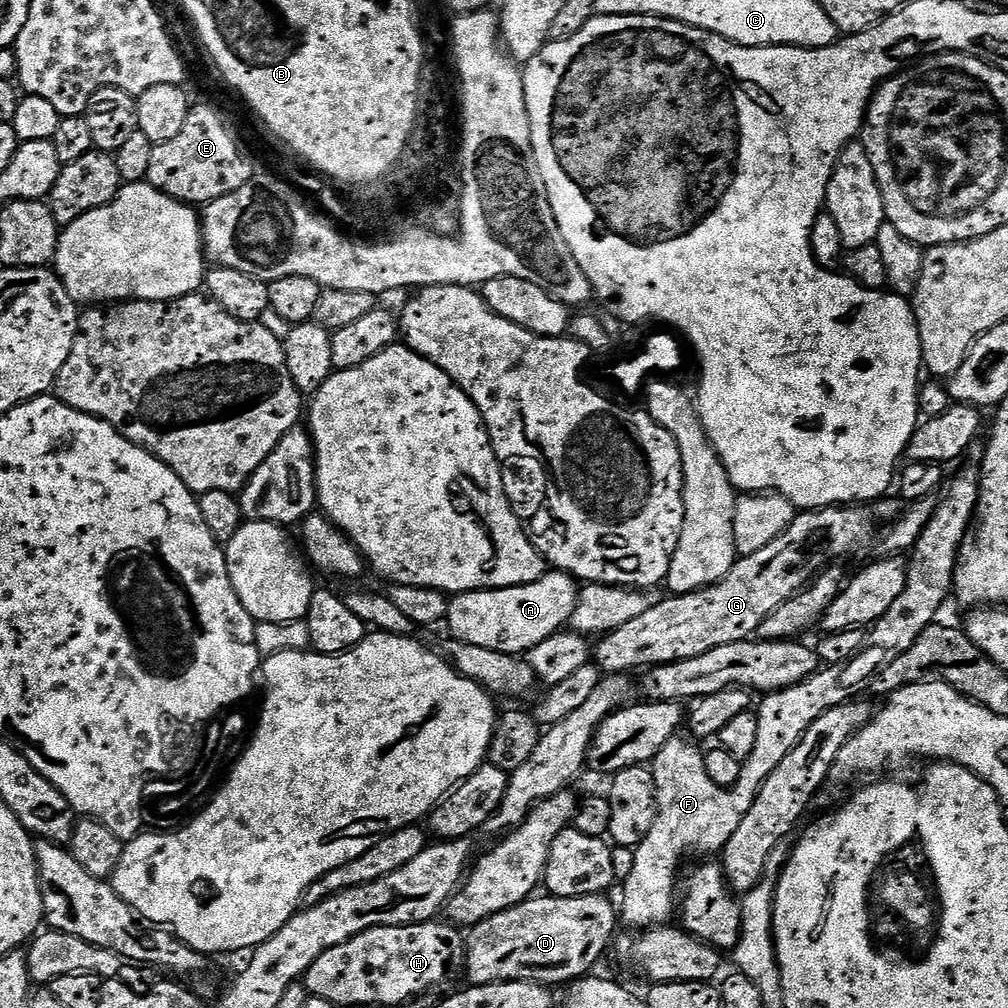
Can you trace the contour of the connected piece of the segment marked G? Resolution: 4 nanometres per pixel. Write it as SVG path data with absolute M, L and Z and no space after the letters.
M888 496L875 501L871 506L869 505L839 505L835 508L821 508L804 510L797 513L794 522L787 528L774 542L770 542L768 546L763 550L758 550L758 553L739 557L736 564L729 570L726 578L720 580L719 583L713 584L712 586L704 589L700 589L696 592L688 592L686 595L677 596L675 594L663 597L655 606L651 607L650 610L646 610L645 614L641 617L634 618L633 621L628 622L625 626L619 627L618 630L608 633L603 637L597 644L599 644L597 650L594 650L594 662L603 673L607 675L623 675L634 672L634 669L640 668L644 670L649 667L656 667L659 664L672 664L674 661L685 661L686 658L698 657L699 654L704 654L707 650L712 650L716 646L729 645L730 642L740 642L747 639L751 639L761 622L767 618L770 613L778 608L782 602L786 602L792 596L796 596L801 589L807 587L807 584L819 573L824 567L827 567L830 563L838 562L840 558L850 556L862 548L866 547L871 538L872 532L876 526L876 521L885 522L885 524L891 523L896 520L902 512L902 504L899 499Z

